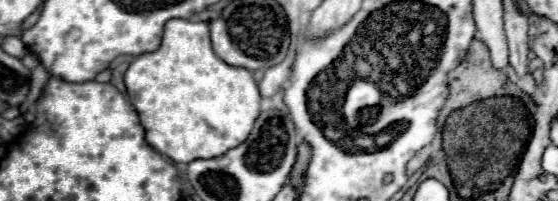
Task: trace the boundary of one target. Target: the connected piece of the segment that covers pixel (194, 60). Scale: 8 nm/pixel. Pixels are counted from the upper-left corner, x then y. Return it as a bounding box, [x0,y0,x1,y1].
[125,18,261,162]

